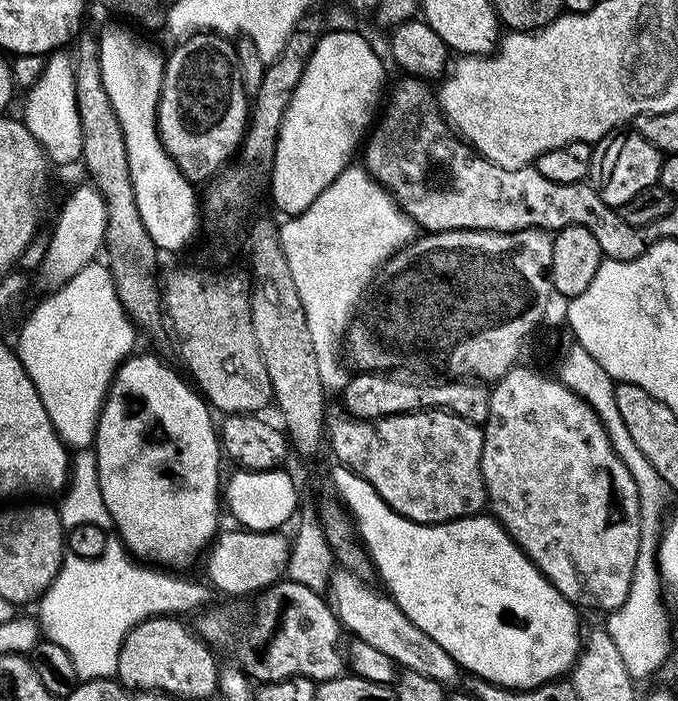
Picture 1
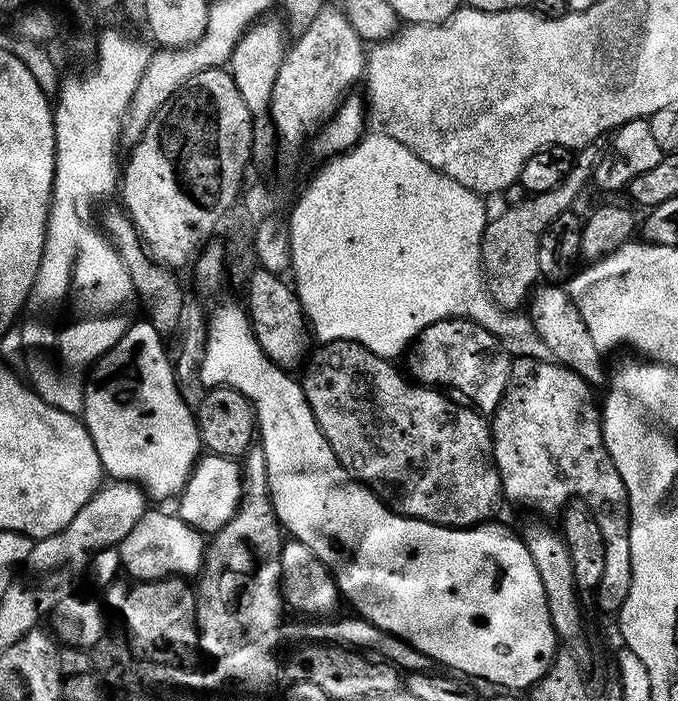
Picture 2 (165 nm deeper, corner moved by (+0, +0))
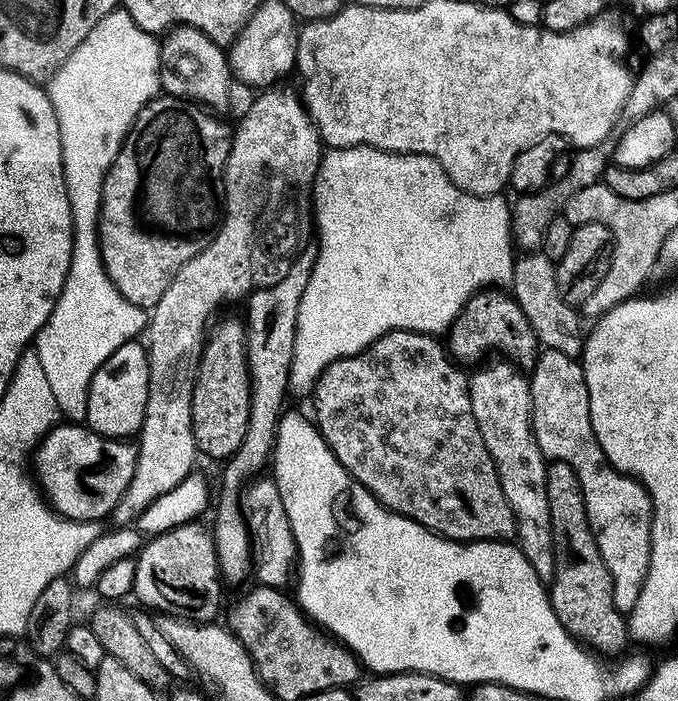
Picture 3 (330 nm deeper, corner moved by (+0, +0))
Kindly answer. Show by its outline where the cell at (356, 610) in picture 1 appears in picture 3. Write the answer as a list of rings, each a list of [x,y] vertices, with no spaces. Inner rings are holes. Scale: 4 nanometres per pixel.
[[[253,479],[242,492],[242,511],[245,517],[250,518],[250,532],[254,537],[254,580],[256,576],[257,585],[283,589],[284,583],[293,579],[298,564],[296,543],[288,528],[286,510],[282,506],[275,479],[259,479]]]

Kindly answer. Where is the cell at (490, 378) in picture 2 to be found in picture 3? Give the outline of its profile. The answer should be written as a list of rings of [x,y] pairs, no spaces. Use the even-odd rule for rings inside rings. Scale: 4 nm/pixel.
[[[482,288],[466,301],[446,333],[446,347],[448,355],[461,365],[475,365],[475,360],[487,352],[501,352],[505,361],[521,370],[535,368],[537,355],[542,348],[534,330],[530,330],[530,322],[526,322],[526,314],[522,314],[522,306],[518,306],[507,291],[498,288]]]

